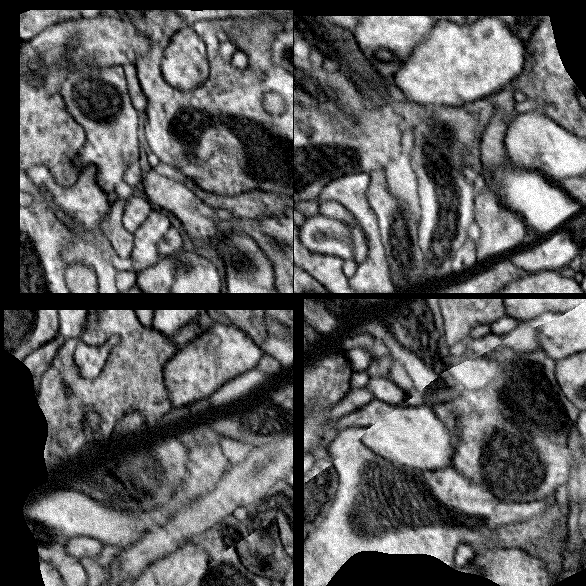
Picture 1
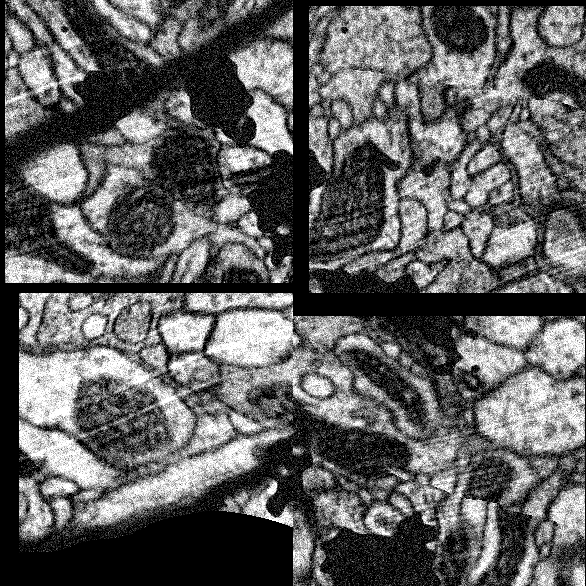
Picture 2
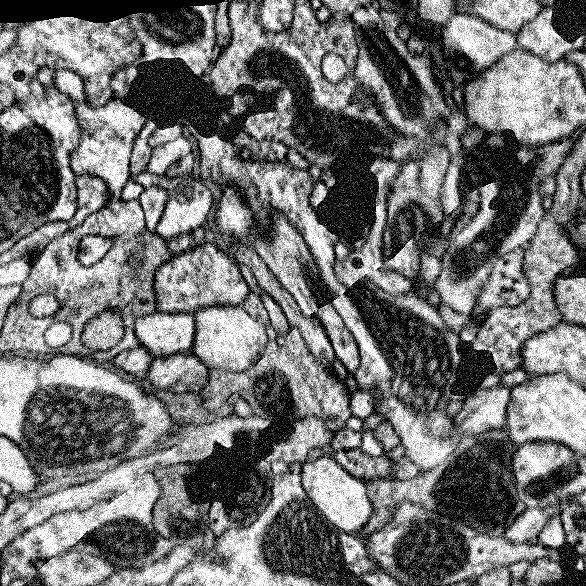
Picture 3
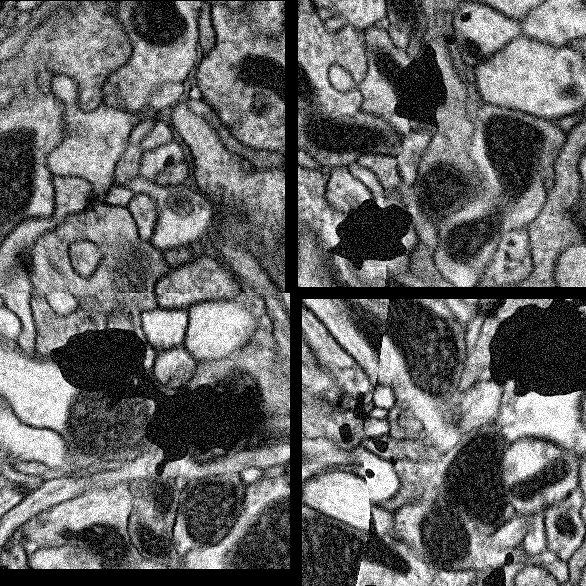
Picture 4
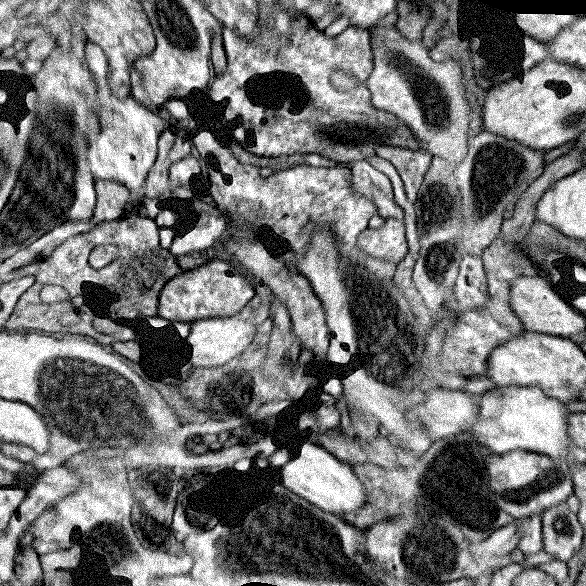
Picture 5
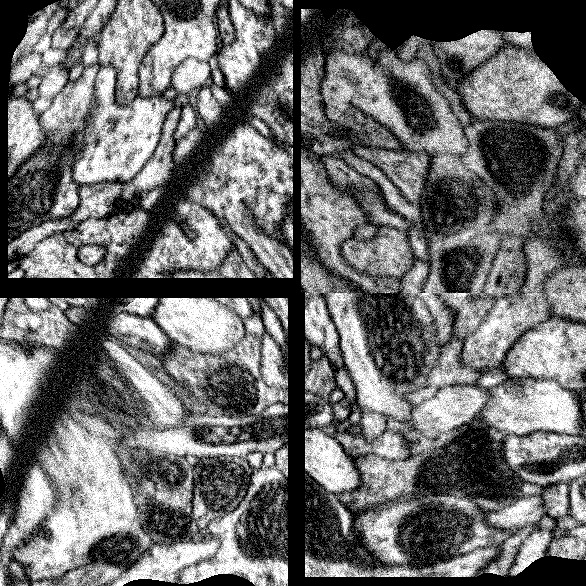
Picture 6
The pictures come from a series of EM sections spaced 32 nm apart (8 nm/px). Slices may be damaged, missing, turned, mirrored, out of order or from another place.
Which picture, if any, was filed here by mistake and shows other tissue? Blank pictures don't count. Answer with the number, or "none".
none

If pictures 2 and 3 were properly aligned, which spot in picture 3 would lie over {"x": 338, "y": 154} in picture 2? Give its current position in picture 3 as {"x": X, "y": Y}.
{"x": 2, "y": 132}

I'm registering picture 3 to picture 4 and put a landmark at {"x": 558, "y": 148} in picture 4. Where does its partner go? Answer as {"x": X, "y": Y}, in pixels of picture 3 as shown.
{"x": 563, "y": 156}

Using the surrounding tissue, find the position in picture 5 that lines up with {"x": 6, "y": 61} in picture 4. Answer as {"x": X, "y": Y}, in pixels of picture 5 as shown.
{"x": 41, "y": 17}

